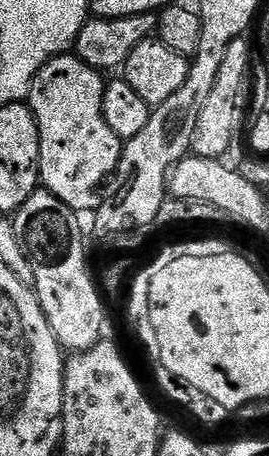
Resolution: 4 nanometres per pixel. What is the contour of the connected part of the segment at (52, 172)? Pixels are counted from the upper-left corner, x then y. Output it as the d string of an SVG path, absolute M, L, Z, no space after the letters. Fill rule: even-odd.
M74 52L59 54L58 57L48 60L48 64L44 64L44 68L40 68L40 72L34 77L30 89L28 105L35 114L36 124L39 126L38 173L41 185L50 190L52 196L64 200L64 204L68 204L68 208L76 212L94 212L102 205L103 195L97 194L97 190L101 191L104 183L113 175L124 149L123 139L118 138L116 132L108 128L108 120L104 120L102 105L105 91L106 82L103 75L84 64L84 60L80 60Z

